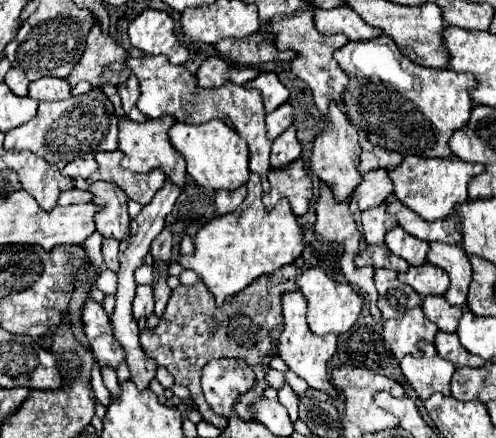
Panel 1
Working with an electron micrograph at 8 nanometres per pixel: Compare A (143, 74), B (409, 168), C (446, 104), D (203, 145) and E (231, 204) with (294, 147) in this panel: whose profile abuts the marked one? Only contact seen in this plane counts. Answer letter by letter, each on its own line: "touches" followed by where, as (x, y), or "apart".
A: touches (270, 155)
B: apart
C: apart
D: apart
E: apart

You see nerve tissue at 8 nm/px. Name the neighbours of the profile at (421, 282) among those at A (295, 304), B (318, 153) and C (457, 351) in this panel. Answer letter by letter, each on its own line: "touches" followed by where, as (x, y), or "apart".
A: apart
B: apart
C: apart

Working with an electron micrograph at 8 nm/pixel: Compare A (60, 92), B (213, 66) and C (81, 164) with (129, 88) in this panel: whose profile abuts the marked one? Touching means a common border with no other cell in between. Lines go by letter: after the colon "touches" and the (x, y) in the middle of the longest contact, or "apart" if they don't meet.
A: apart
B: apart
C: apart

